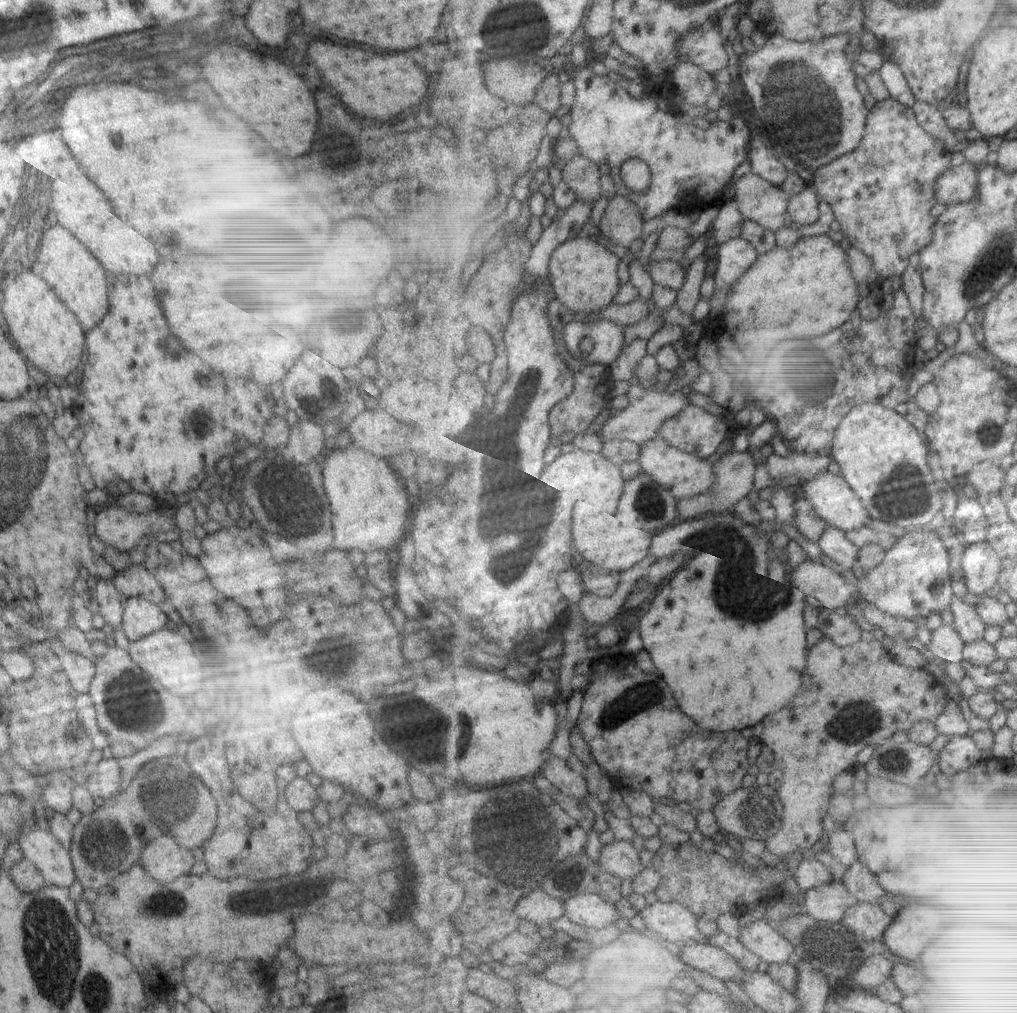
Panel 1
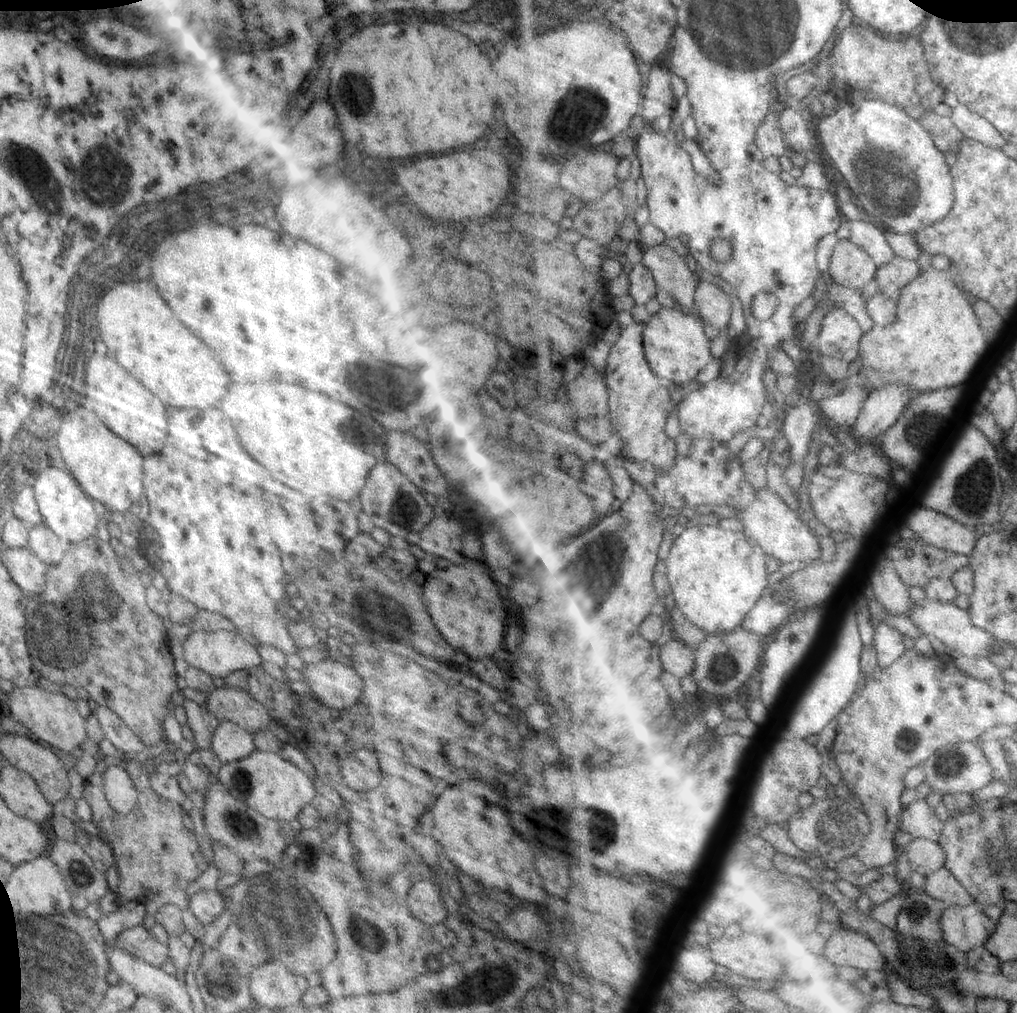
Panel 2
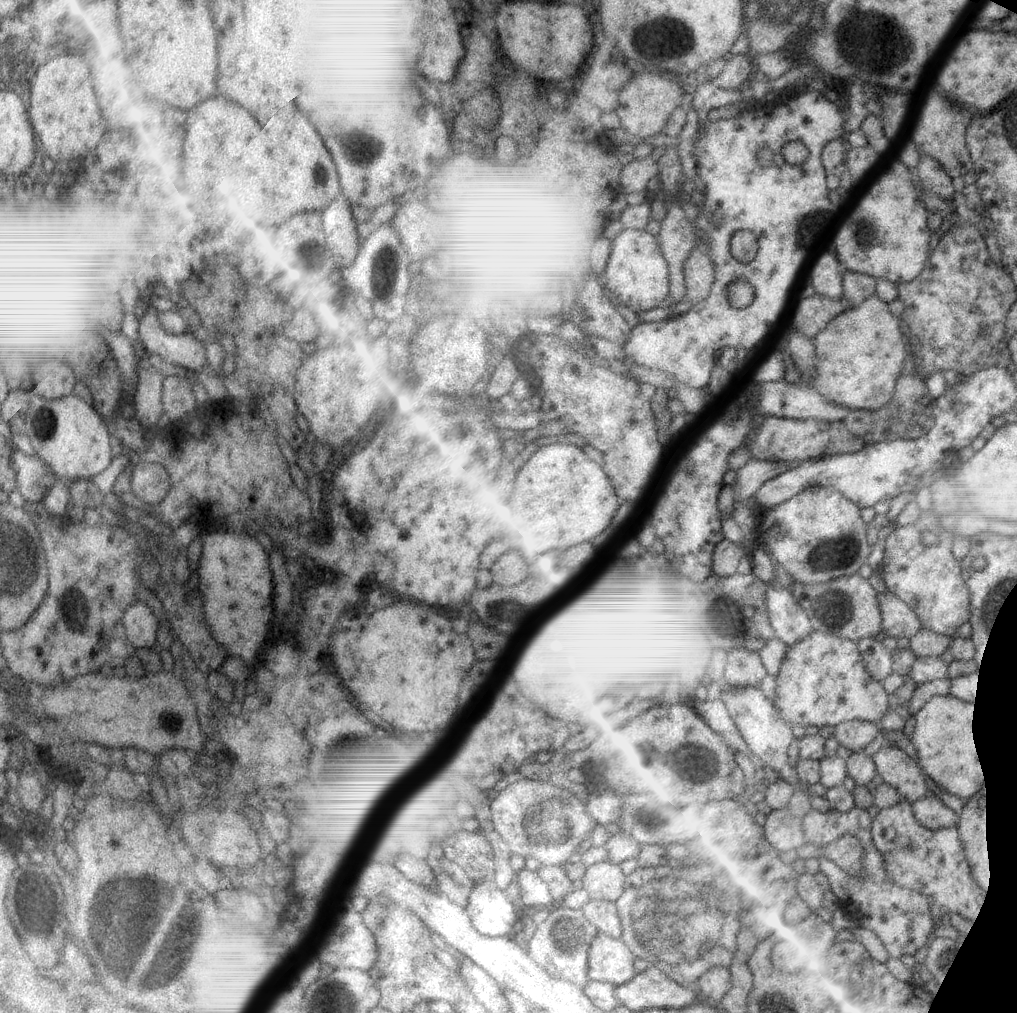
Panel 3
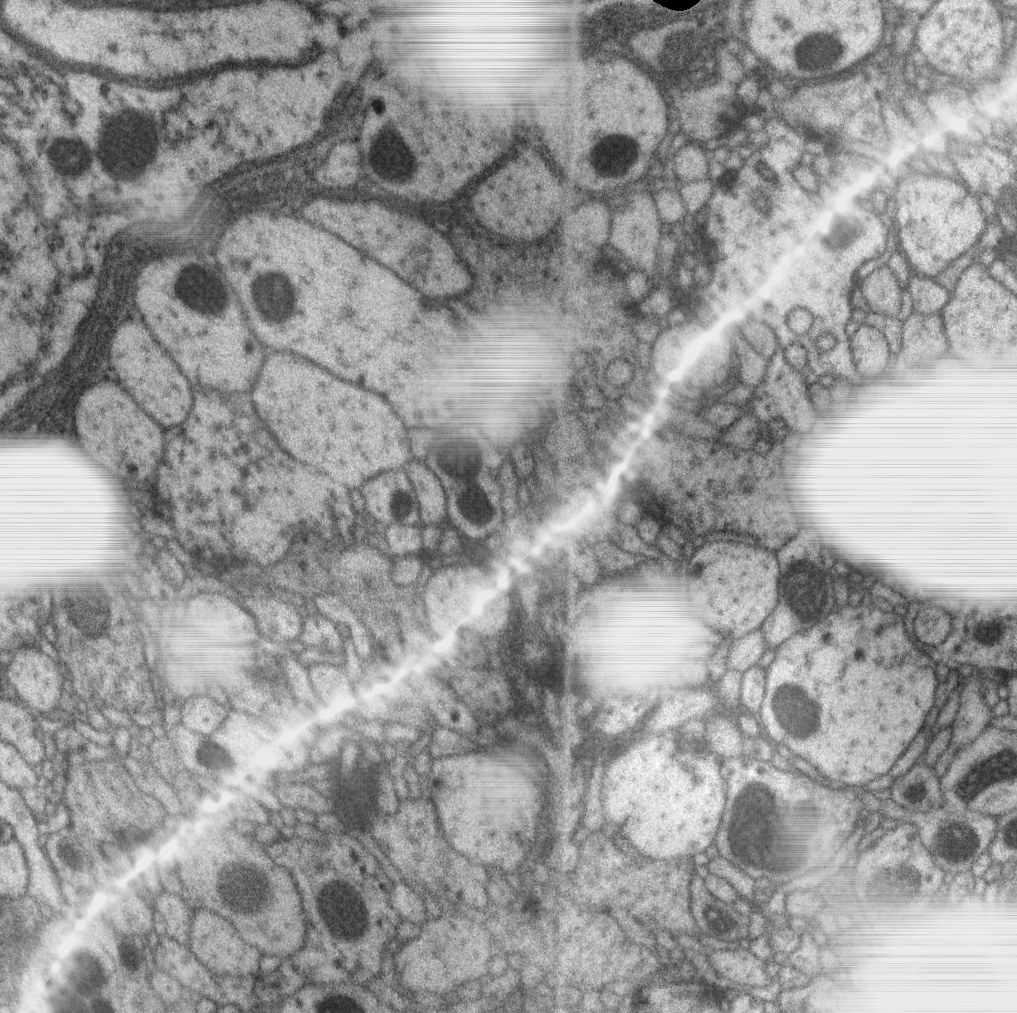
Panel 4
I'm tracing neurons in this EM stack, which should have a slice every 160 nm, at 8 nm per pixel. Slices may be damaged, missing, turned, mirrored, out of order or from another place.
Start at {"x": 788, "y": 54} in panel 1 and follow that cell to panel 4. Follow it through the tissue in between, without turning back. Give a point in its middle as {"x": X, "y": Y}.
{"x": 938, "y": 220}

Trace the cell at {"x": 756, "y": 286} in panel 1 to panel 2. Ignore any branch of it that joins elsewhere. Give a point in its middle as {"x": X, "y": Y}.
{"x": 938, "y": 342}

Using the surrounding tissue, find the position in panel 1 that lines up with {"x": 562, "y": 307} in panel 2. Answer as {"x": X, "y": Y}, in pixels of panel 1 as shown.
{"x": 479, "y": 217}

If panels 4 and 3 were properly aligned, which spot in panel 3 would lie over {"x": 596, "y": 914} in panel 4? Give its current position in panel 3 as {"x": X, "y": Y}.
{"x": 309, "y": 747}

